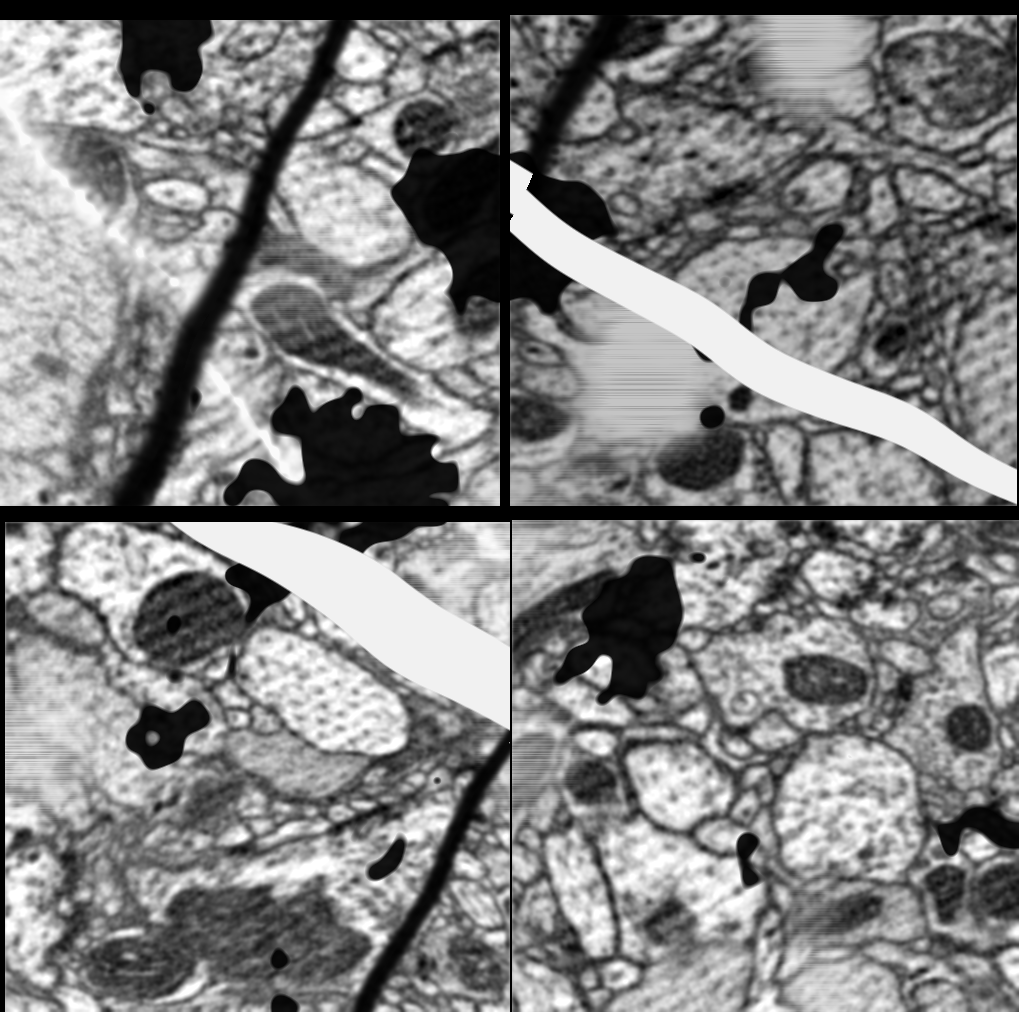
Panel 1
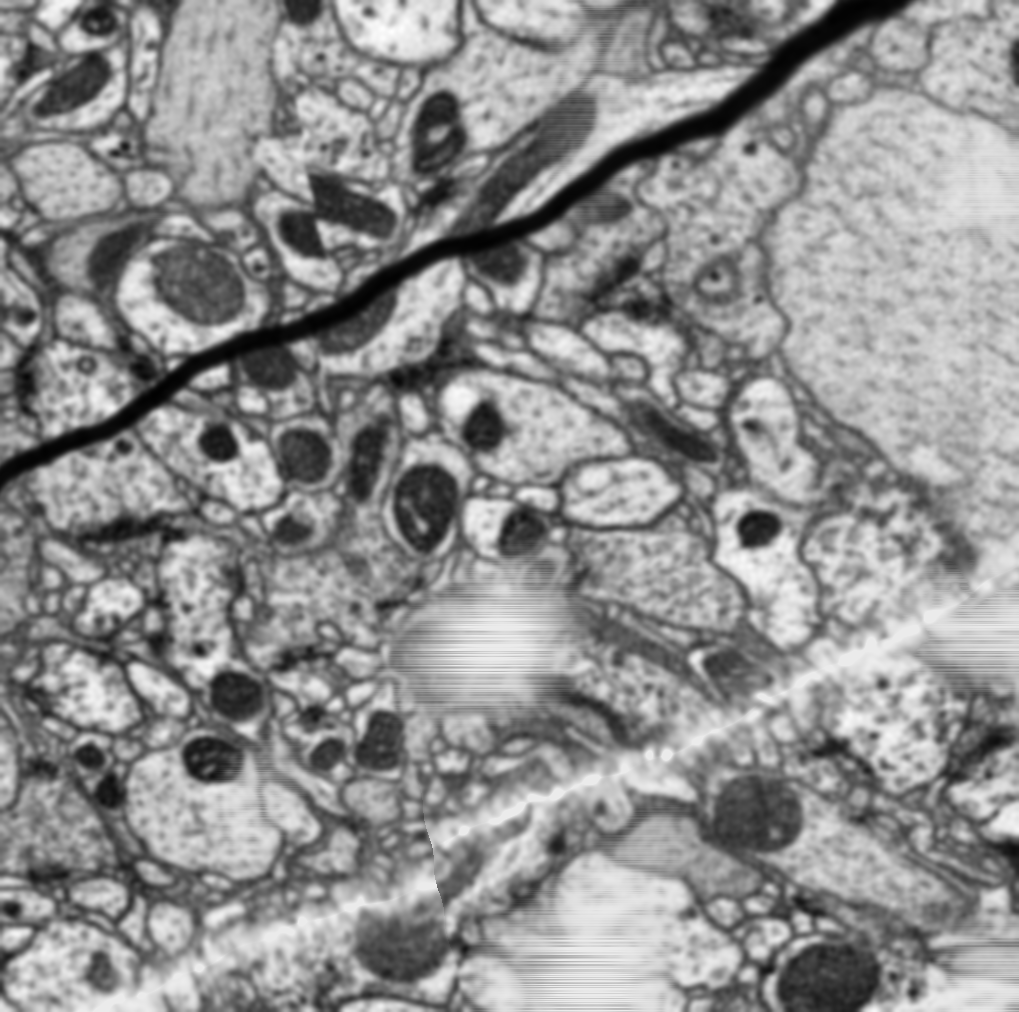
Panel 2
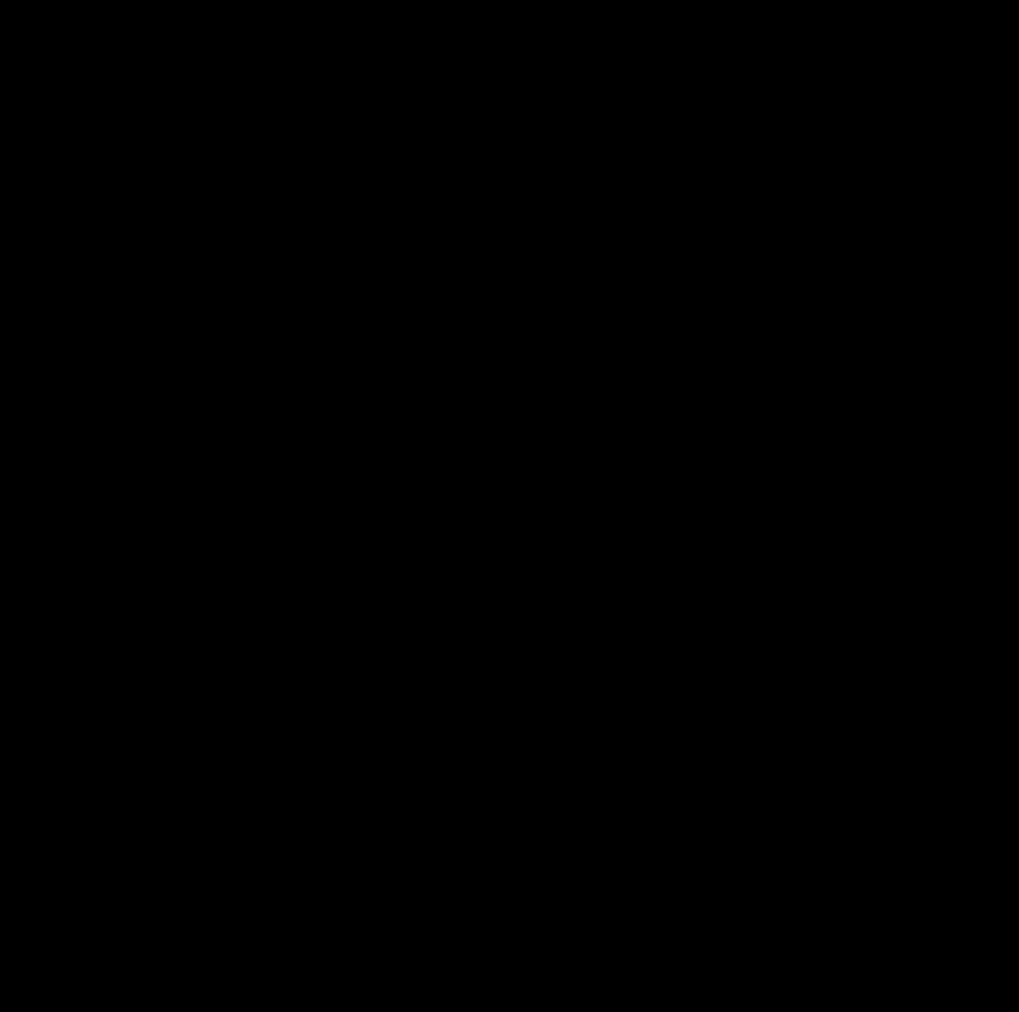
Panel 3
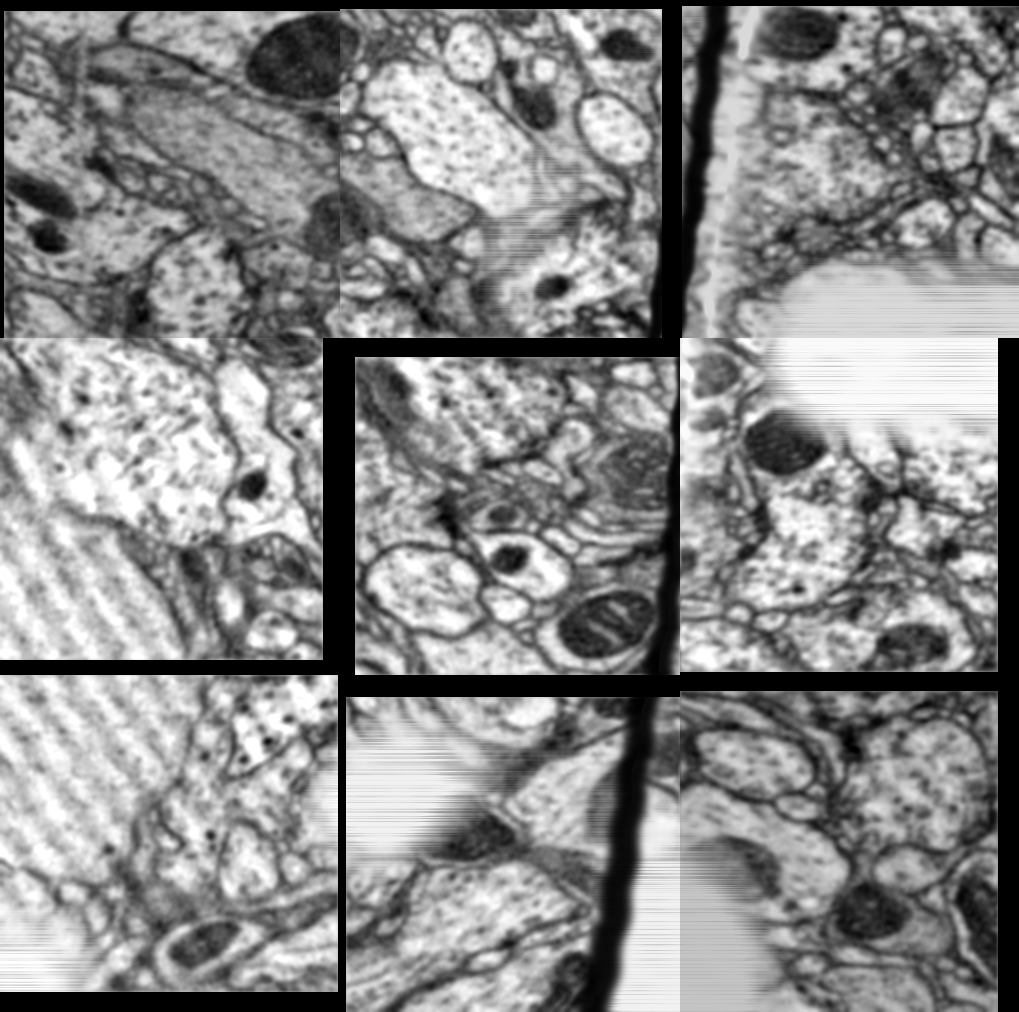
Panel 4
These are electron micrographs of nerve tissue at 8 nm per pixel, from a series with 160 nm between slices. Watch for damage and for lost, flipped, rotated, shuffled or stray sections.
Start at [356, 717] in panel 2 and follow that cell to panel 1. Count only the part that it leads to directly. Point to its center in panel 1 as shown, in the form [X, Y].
[538, 431]

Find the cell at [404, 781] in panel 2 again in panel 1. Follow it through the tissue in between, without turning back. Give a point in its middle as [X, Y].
[501, 872]

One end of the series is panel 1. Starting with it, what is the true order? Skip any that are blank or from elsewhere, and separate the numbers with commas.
1, 4, 2

